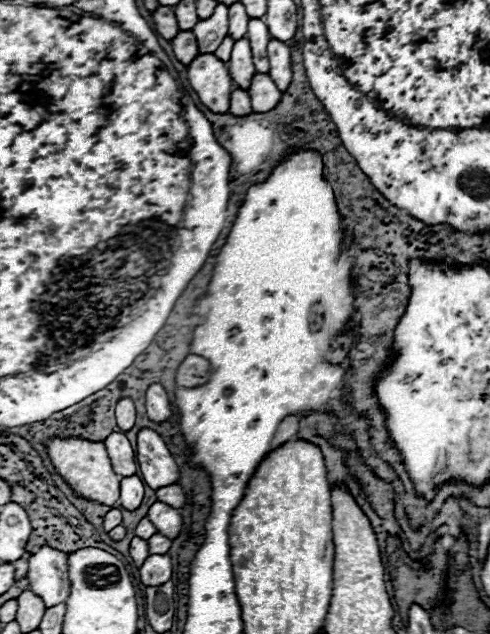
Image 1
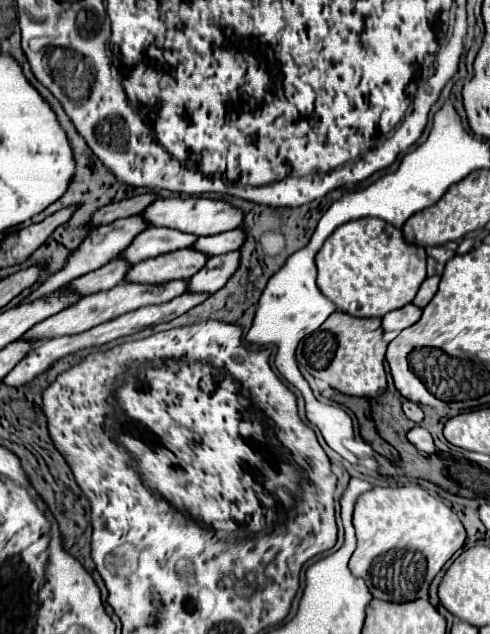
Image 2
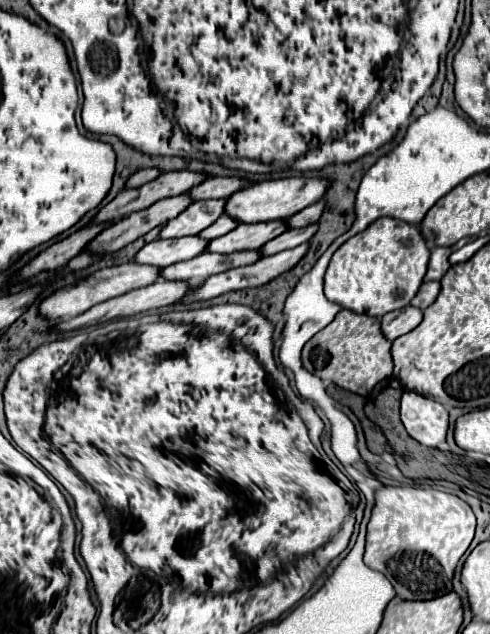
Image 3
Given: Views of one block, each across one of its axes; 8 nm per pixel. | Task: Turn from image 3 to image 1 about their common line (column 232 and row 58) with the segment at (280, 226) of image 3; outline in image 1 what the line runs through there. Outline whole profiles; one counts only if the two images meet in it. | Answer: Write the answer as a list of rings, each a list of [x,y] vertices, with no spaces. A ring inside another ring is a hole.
[[[240,38],[234,42],[228,70],[230,70],[230,76],[236,86],[240,86],[244,90],[250,88],[250,80],[256,74],[256,70],[252,66],[252,50],[250,50],[250,42],[246,38]]]

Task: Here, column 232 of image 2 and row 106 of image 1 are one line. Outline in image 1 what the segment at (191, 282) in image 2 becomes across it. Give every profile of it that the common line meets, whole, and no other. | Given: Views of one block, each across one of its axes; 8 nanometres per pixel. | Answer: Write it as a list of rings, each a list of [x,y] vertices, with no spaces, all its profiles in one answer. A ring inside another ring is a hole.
[[[254,74],[248,94],[250,94],[250,102],[252,102],[254,112],[272,110],[282,96],[282,92],[276,88],[276,84],[272,82],[272,78],[268,74]]]

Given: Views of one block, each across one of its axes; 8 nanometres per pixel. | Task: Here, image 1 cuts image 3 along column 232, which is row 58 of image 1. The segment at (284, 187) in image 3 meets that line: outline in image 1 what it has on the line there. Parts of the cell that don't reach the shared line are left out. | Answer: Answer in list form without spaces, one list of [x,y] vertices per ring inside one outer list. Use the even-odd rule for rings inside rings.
[[[198,54],[188,66],[188,80],[206,108],[216,114],[228,112],[234,82],[224,62],[220,62],[214,54]]]

